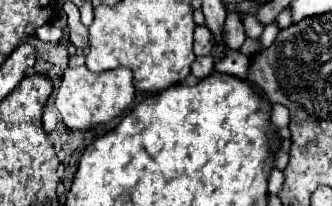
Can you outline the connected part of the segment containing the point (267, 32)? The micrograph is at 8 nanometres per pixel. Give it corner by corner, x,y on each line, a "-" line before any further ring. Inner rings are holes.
273,22
273,24
269,24
269,26
263,30
263,34
261,34
261,38
259,38
259,52
267,50
267,48
273,44
273,40
275,40
277,32
279,32
279,28
277,28
277,24
275,24
275,22

